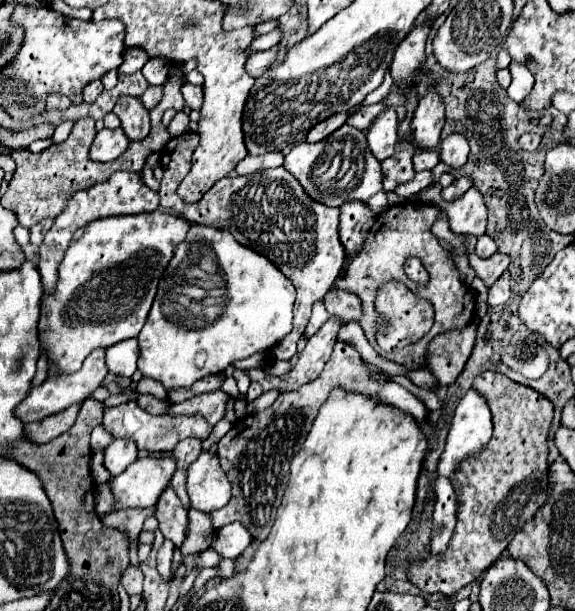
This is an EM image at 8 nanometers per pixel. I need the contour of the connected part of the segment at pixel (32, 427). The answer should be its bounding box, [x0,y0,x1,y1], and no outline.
[26,405,80,445]

